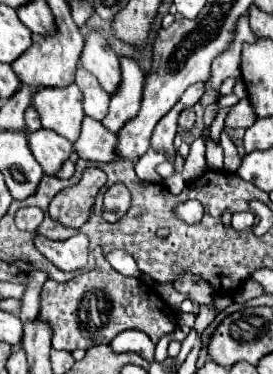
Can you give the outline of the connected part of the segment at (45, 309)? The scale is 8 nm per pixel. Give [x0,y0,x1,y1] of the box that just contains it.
[36,257,178,351]

